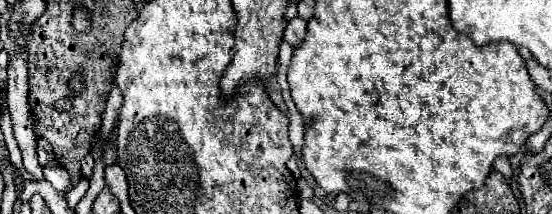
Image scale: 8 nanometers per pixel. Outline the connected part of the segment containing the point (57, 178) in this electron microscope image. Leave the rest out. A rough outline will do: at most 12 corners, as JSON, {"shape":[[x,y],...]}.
{"shape":[[60,165],[45,166],[44,178],[55,190],[69,190],[70,177]]}

